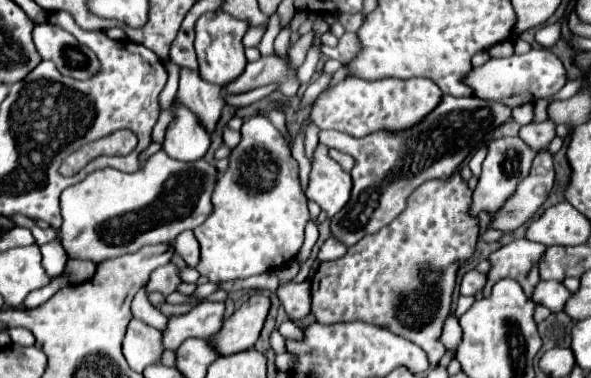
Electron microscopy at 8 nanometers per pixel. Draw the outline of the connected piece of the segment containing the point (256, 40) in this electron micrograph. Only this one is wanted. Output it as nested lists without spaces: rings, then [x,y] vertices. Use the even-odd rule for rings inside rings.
[[[264,26],[250,28],[250,30],[246,32],[246,36],[244,36],[244,46],[246,46],[246,48],[258,48],[258,44],[260,44],[260,40],[262,40],[264,32],[266,32],[266,28],[264,28]]]

